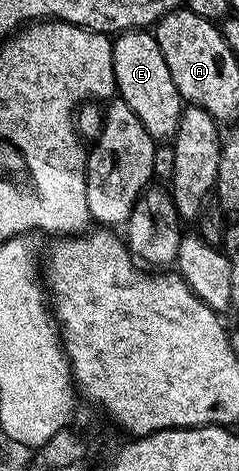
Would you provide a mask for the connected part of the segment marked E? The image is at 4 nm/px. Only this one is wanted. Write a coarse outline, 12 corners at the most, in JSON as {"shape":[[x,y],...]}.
{"shape":[[148,29],[112,39],[119,98],[171,140],[182,100]]}

